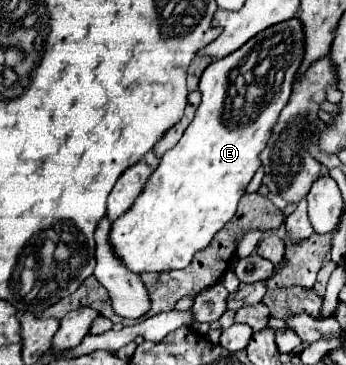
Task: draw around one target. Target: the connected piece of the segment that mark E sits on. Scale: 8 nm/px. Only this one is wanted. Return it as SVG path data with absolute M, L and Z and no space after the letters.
M294 17L260 31L236 53L216 59L206 67L198 85L202 103L198 105L194 121L184 131L182 139L162 155L158 169L150 175L144 191L138 195L130 211L112 223L110 243L132 273L186 267L194 253L208 247L212 237L236 215L240 197L246 193L250 179L262 165L258 155L266 149L280 111L290 99L292 83L304 61L304 49L304 25Z

